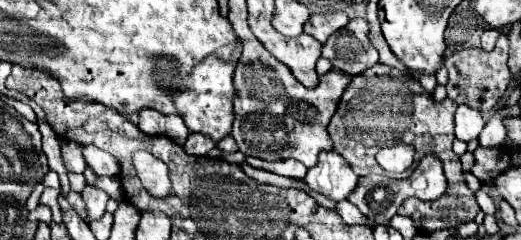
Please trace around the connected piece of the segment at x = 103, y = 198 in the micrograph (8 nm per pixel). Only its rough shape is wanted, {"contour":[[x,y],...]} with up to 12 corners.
{"contour":[[86,185],[82,199],[88,221],[106,213],[108,193]]}

